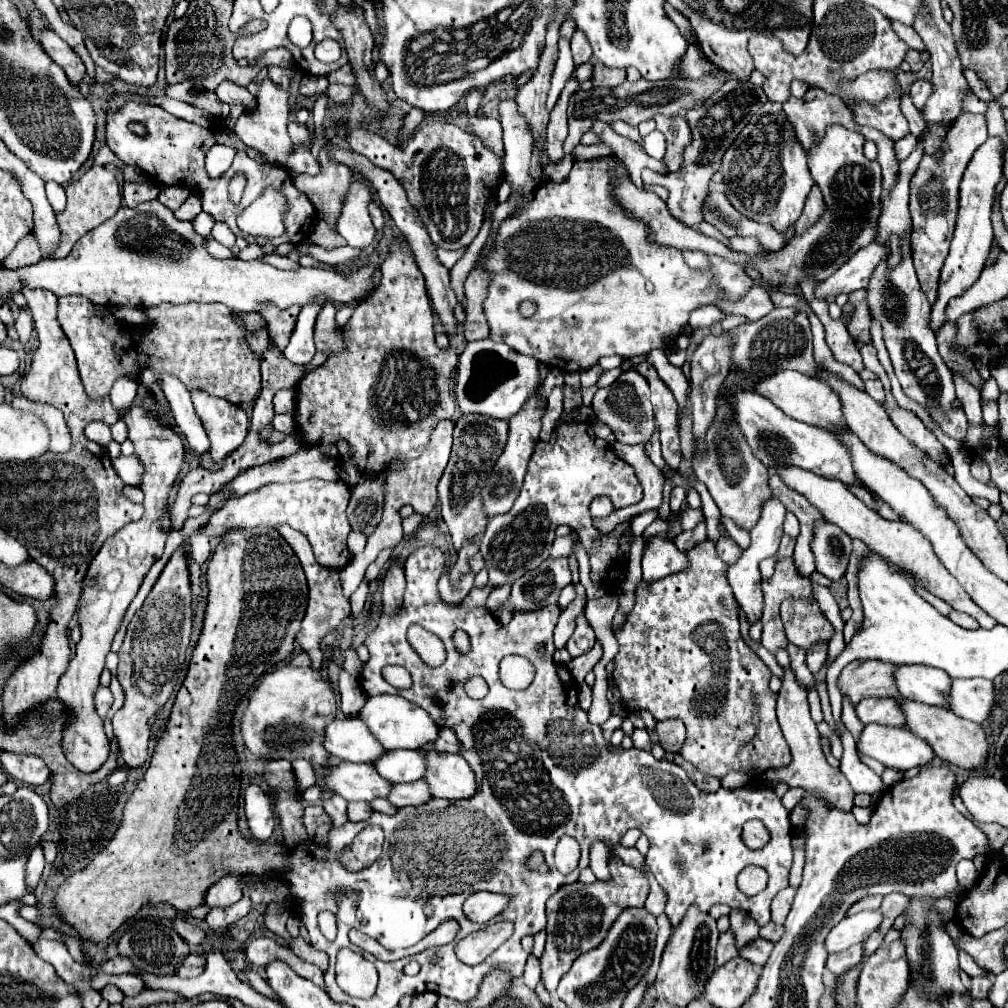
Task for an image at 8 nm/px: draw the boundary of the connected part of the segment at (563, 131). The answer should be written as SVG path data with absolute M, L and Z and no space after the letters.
M571 77L565 83L565 89L561 91L557 105L551 111L551 117L547 123L547 153L549 153L551 163L559 163L565 157L563 141L567 137L567 105L575 91L579 91L579 83L575 77Z

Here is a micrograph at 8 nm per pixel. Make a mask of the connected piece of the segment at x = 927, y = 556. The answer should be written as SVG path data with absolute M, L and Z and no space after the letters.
M779 467L777 473L781 475L781 479L795 491L799 491L801 495L805 495L821 513L829 523L835 523L837 527L841 527L849 537L853 539L861 539L863 543L869 545L869 549L881 557L885 557L887 561L895 563L897 567L901 567L907 573L913 573L919 579L927 579L925 589L931 591L933 595L937 595L939 599L947 601L949 605L953 605L955 611L963 611L967 615L971 615L973 619L979 621L979 625L983 629L991 629L995 627L995 619L991 619L979 605L973 603L973 599L963 591L963 587L959 587L959 583L955 581L955 577L943 567L943 563L939 561L939 557L935 555L931 543L917 531L913 529L909 523L905 521L887 521L879 515L875 515L875 511L871 511L865 503L861 503L843 483L839 483L837 479L823 479L811 471L799 469L799 467Z

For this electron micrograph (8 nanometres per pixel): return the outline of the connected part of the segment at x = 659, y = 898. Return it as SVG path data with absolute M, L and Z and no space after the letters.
M647 867L643 869L643 875L649 881L649 897L647 897L645 909L657 917L663 913L663 907L665 907L665 891L659 887L659 883L655 883L655 877L651 875L651 871Z

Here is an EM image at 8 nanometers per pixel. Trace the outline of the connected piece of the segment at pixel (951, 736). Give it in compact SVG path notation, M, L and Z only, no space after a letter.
M905 697L895 699L899 703L899 709L905 715L905 727L925 739L925 743L935 751L937 757L961 767L961 769L977 769L987 759L987 739L983 729L977 723L971 723L963 717L957 717L953 711L945 707L933 707L927 703L915 703Z

